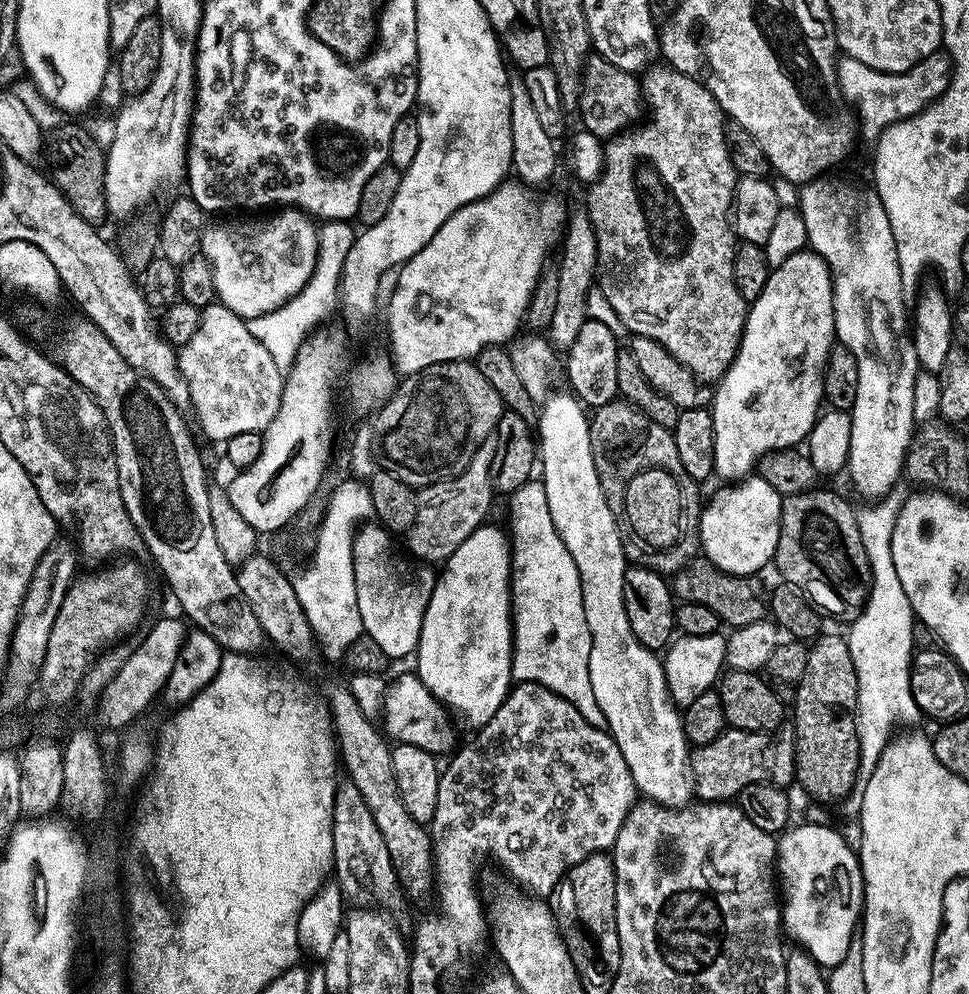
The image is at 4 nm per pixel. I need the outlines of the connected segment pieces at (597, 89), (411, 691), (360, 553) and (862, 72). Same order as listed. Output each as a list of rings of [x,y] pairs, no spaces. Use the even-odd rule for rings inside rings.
[[[595,52],[585,59],[580,78],[579,102],[576,107],[576,112],[580,114],[582,120],[581,127],[585,131],[601,140],[619,136],[641,119],[640,108],[642,112],[645,104],[641,81],[633,73],[614,66],[612,62],[607,62],[606,58]]]
[[[413,671],[402,673],[393,683],[385,687],[384,699],[381,700],[380,724],[383,733],[391,740],[416,747],[417,751],[428,752],[435,756],[451,753],[457,745],[456,738],[446,727],[447,711],[426,690],[426,686]]]
[[[376,522],[368,523],[352,539],[358,614],[362,618],[363,635],[374,638],[382,654],[386,654],[389,661],[396,662],[403,656],[411,657],[416,651],[422,634],[422,618],[436,585],[436,576],[428,569],[431,567],[417,566],[403,551],[396,552],[392,545],[393,533],[387,528],[381,528]]]
[[[943,51],[930,54],[905,72],[879,72],[854,58],[841,55],[836,65],[836,80],[840,84],[841,97],[851,105],[858,117],[858,128],[863,139],[865,136],[872,142],[893,124],[919,116],[929,104],[939,100],[952,81],[953,71],[951,59]]]

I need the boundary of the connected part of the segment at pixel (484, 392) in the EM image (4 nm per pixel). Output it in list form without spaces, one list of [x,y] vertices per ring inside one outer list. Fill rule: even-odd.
[[[447,360],[426,370],[403,377],[387,397],[375,409],[370,423],[373,430],[372,455],[377,469],[402,478],[414,490],[425,488],[427,484],[437,484],[439,480],[450,480],[468,468],[476,451],[489,443],[498,422],[505,411],[502,398],[484,376],[478,374],[475,363],[467,360]]]

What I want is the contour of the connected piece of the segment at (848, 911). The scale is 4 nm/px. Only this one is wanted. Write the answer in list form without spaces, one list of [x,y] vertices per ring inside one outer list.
[[[810,824],[789,827],[779,833],[776,846],[775,867],[778,869],[778,880],[784,883],[782,888],[782,924],[793,936],[795,943],[804,948],[820,963],[820,967],[829,970],[846,957],[850,950],[852,937],[857,935],[858,925],[864,911],[864,875],[860,869],[860,857],[857,849],[844,841],[840,832],[827,824]]]

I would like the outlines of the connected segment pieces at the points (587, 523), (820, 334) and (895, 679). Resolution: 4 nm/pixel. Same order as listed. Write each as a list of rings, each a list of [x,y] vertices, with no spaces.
[[[563,390],[555,396],[549,395],[543,401],[542,407],[539,409],[538,420],[540,416],[540,432],[538,428],[538,468],[542,473],[544,489],[546,490],[546,503],[550,506],[550,518],[554,520],[554,526],[558,530],[558,534],[562,538],[562,542],[566,546],[566,550],[570,550],[570,558],[574,558],[574,566],[578,566],[578,578],[582,582],[582,606],[586,610],[586,626],[590,626],[590,638],[592,645],[590,646],[590,686],[594,686],[594,698],[598,698],[598,706],[604,715],[604,722],[607,731],[611,732],[612,737],[618,742],[618,750],[622,750],[622,758],[626,758],[626,766],[630,766],[630,774],[636,783],[636,791],[641,797],[647,798],[649,801],[655,802],[666,808],[682,808],[685,807],[693,799],[694,781],[690,775],[690,745],[686,734],[684,733],[684,721],[681,713],[678,711],[677,705],[673,704],[672,696],[668,692],[668,683],[664,677],[664,665],[661,657],[657,653],[651,652],[646,646],[642,646],[638,642],[638,638],[634,638],[634,630],[630,630],[630,618],[626,618],[626,602],[624,601],[624,591],[622,590],[622,578],[626,567],[626,544],[620,541],[620,532],[616,529],[616,520],[618,524],[618,516],[612,513],[612,508],[608,505],[609,493],[603,484],[600,483],[599,471],[595,469],[596,452],[592,448],[592,432],[588,429],[588,416],[585,405],[581,404],[571,391]]]
[[[805,250],[790,254],[786,262],[775,265],[769,271],[766,286],[762,286],[762,294],[758,294],[756,300],[751,301],[748,309],[748,317],[744,323],[744,333],[740,339],[740,345],[732,365],[720,377],[712,394],[710,411],[714,422],[714,466],[715,475],[721,476],[724,482],[739,482],[755,469],[756,463],[768,452],[777,452],[779,448],[794,448],[803,445],[808,435],[812,433],[812,427],[816,424],[822,412],[822,401],[824,400],[824,363],[828,361],[830,350],[834,347],[836,340],[836,327],[834,326],[834,290],[832,289],[831,270],[827,262],[813,250]]]
[[[889,494],[879,502],[869,503],[872,504],[869,508],[861,507],[856,514],[862,546],[866,546],[866,558],[872,571],[868,601],[864,603],[860,615],[851,621],[852,629],[846,632],[850,658],[854,658],[854,670],[858,678],[856,733],[860,743],[860,770],[864,774],[874,770],[878,758],[897,731],[896,724],[912,726],[922,716],[910,686],[914,651],[912,627],[917,627],[918,621],[912,611],[910,598],[906,598],[906,590],[902,590],[898,570],[894,570],[892,553],[894,522],[900,513],[901,503],[901,497]]]

